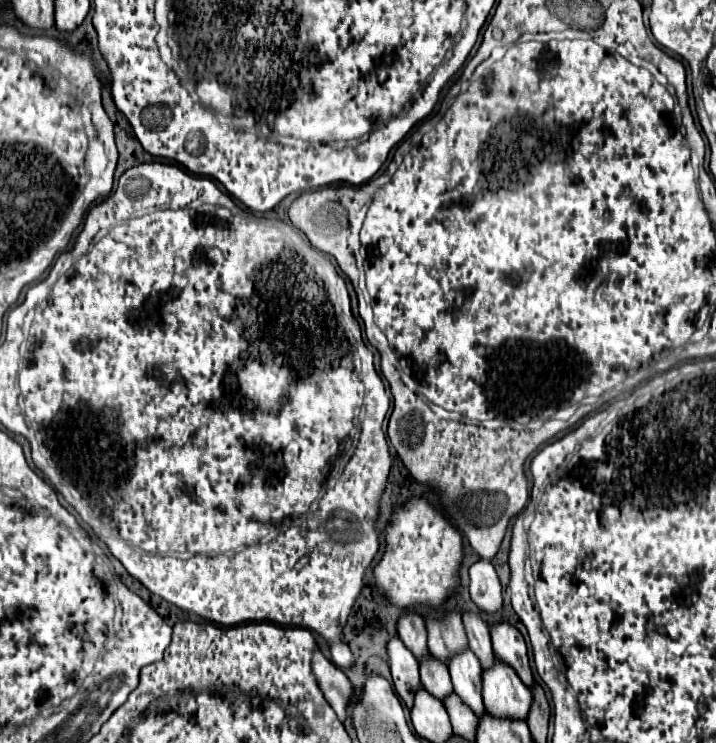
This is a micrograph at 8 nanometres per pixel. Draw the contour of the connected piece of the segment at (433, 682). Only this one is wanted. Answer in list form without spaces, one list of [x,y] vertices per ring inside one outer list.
[[[428,655],[422,661],[418,659],[418,665],[420,665],[422,685],[426,685],[428,693],[436,695],[438,699],[444,699],[446,695],[452,693],[452,683],[450,683],[448,667],[444,663],[440,663],[436,657]]]

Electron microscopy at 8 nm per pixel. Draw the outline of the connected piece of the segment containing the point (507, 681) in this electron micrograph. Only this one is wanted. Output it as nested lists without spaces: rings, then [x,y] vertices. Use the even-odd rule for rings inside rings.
[[[494,659],[492,667],[482,671],[482,697],[488,713],[510,719],[526,719],[532,703],[530,689],[500,659]]]

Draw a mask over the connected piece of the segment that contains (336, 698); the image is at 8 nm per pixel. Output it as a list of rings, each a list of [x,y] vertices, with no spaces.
[[[318,649],[312,653],[312,673],[314,673],[314,677],[318,681],[318,687],[322,689],[326,701],[336,711],[338,719],[344,721],[346,719],[346,703],[352,697],[352,683]]]

